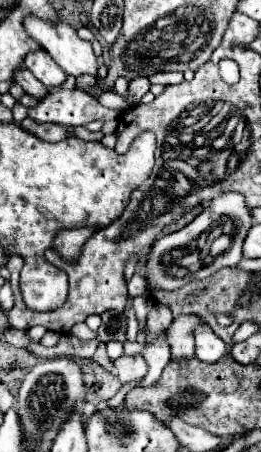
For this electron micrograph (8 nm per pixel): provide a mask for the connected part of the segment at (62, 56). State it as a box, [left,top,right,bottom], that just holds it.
[24,17,98,77]

